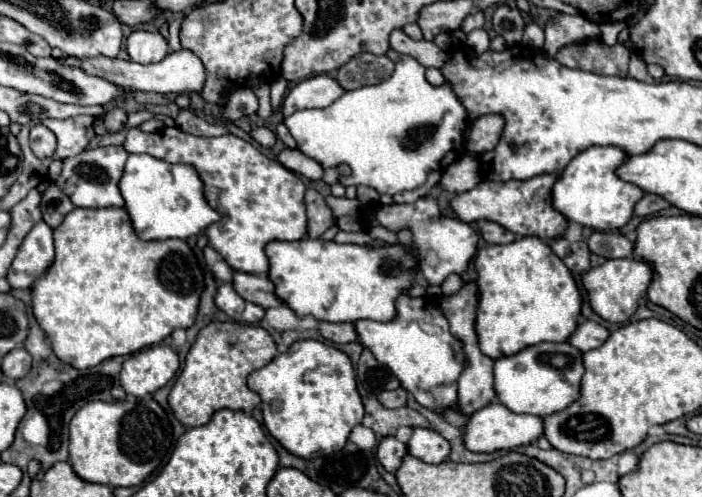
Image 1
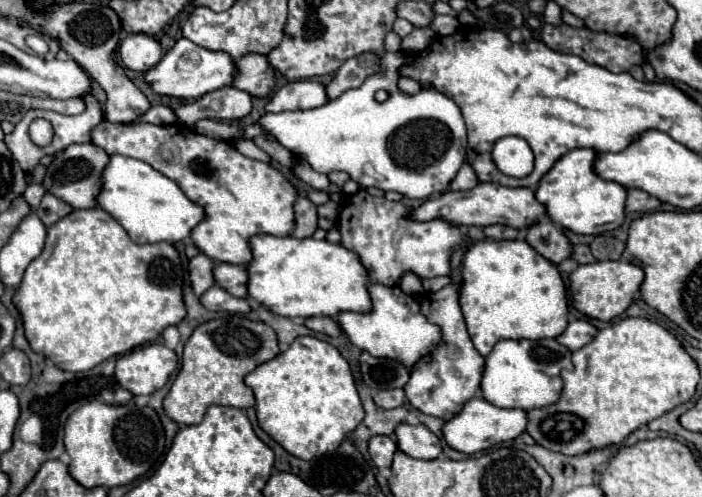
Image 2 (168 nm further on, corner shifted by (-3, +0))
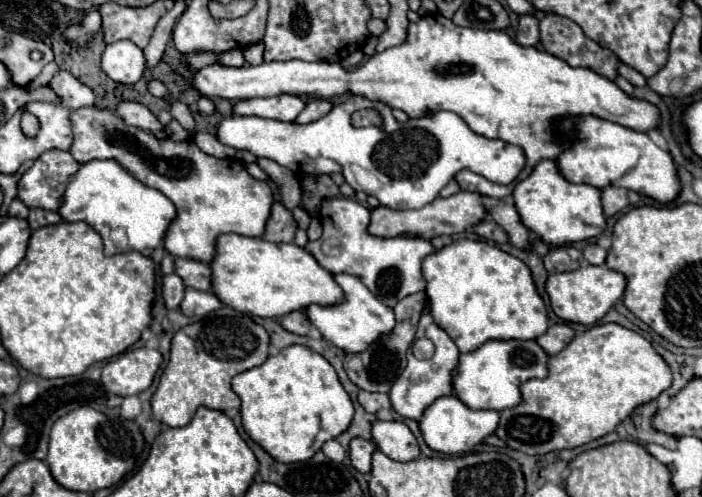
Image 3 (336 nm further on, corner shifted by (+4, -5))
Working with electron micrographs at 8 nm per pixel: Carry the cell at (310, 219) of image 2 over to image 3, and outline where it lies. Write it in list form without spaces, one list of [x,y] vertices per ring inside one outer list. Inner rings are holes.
[[[276,200],[272,204],[270,218],[266,222],[266,230],[264,230],[262,238],[270,240],[270,242],[292,242],[296,228],[298,226],[296,226],[296,222],[292,218],[292,212],[286,210],[280,200]]]

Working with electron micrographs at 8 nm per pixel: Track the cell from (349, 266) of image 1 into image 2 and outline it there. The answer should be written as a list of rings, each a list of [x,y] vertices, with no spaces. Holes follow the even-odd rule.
[[[255,235],[251,237],[253,261],[247,267],[249,273],[249,295],[259,303],[271,307],[273,313],[283,317],[337,317],[343,311],[351,313],[369,313],[371,311],[371,281],[367,269],[359,261],[357,253],[343,249],[339,243],[329,243],[327,239],[317,241],[313,237],[273,237],[273,235]]]

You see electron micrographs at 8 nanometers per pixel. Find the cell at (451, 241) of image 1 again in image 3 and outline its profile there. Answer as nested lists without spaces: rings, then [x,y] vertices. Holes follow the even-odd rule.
[[[328,198],[322,200],[320,222],[322,236],[310,240],[304,250],[316,258],[316,262],[332,274],[354,274],[362,284],[386,306],[394,308],[402,298],[422,292],[426,288],[422,276],[422,260],[434,252],[432,244],[424,238],[414,236],[396,236],[396,238],[378,238],[368,234],[370,210],[350,198]]]

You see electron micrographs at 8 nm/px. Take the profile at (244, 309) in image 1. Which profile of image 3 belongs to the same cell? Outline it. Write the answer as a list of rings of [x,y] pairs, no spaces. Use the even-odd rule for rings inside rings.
[[[186,288],[184,290],[184,300],[180,302],[180,312],[184,316],[206,316],[212,310],[218,310],[222,304],[212,292],[200,292]]]

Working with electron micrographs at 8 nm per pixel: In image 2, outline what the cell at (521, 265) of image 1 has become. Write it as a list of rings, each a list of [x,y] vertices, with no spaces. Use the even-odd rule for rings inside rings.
[[[477,241],[469,245],[463,259],[463,283],[461,283],[461,311],[467,323],[467,331],[475,349],[487,357],[495,343],[503,339],[545,339],[559,337],[567,327],[569,305],[567,305],[567,289],[559,269],[539,257],[527,241]]]

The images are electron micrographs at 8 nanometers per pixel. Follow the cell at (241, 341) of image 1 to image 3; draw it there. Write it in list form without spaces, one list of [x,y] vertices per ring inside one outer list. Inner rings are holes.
[[[216,314],[216,316],[208,316],[200,322],[180,328],[172,338],[170,360],[160,376],[154,396],[152,396],[154,418],[170,428],[178,428],[192,420],[198,406],[206,406],[206,408],[220,410],[220,412],[224,412],[228,408],[238,408],[240,398],[234,394],[230,380],[232,380],[232,376],[240,374],[244,370],[260,366],[268,358],[268,344],[270,344],[270,338],[268,338],[268,332],[264,330],[264,326],[256,324],[246,314],[240,314],[240,316],[218,316]]]

